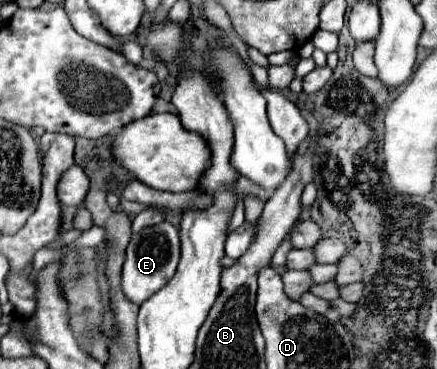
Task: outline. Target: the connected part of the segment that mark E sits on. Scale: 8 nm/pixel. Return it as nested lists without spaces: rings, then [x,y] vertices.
[[[160,222],[132,234],[130,244],[126,248],[126,262],[122,270],[122,290],[128,296],[128,300],[142,304],[152,294],[156,294],[174,276],[178,260],[180,260],[180,238],[178,230],[170,222]]]

